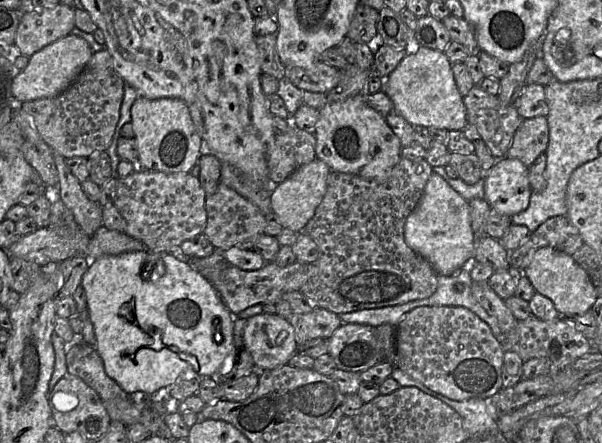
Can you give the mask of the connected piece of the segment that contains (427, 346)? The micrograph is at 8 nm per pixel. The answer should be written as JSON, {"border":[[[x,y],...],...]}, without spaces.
{"border":[[[420,306],[407,312],[396,326],[393,365],[449,399],[487,399],[503,388],[502,366],[504,350],[489,325],[462,306]]]}

